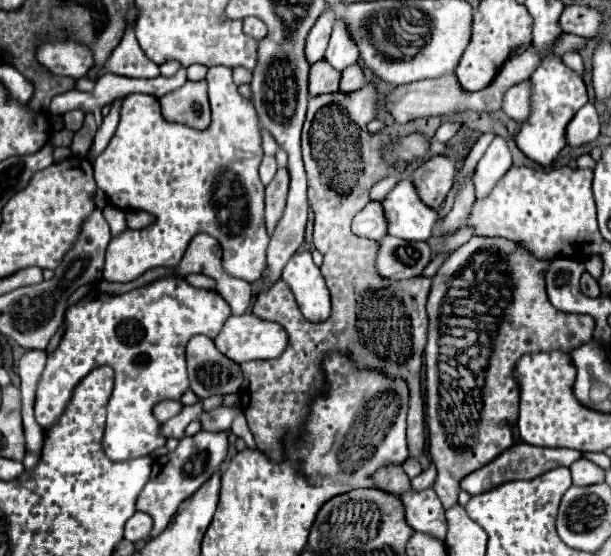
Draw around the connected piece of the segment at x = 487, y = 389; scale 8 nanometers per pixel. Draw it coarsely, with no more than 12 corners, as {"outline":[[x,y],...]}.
{"outline":[[473,236],[429,292],[427,428],[445,510],[513,444],[521,356],[593,340],[553,260]]}

